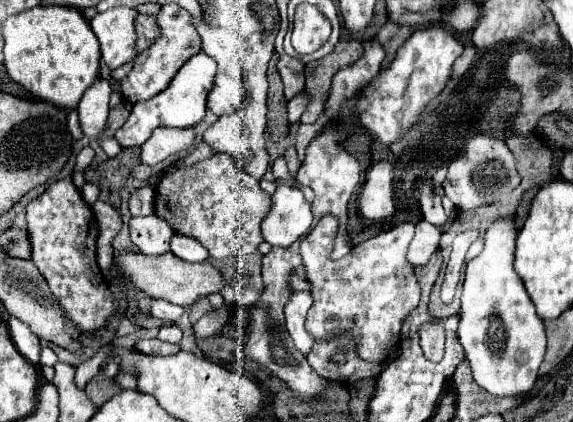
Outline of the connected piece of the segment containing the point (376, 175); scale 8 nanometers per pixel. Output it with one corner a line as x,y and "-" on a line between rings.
380,160
368,172
366,184
358,196
358,212
362,218
378,222
388,218
388,212
394,212
392,202
392,164

